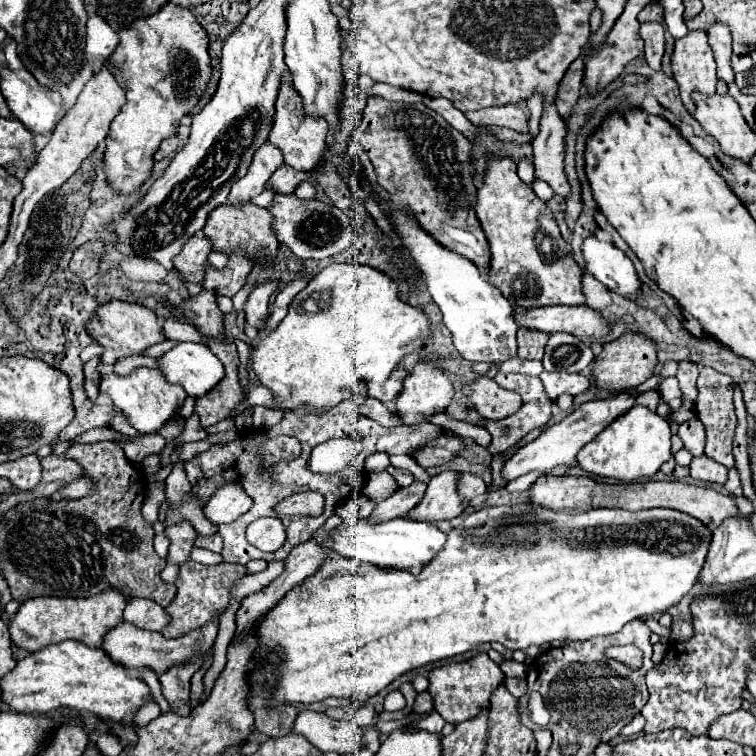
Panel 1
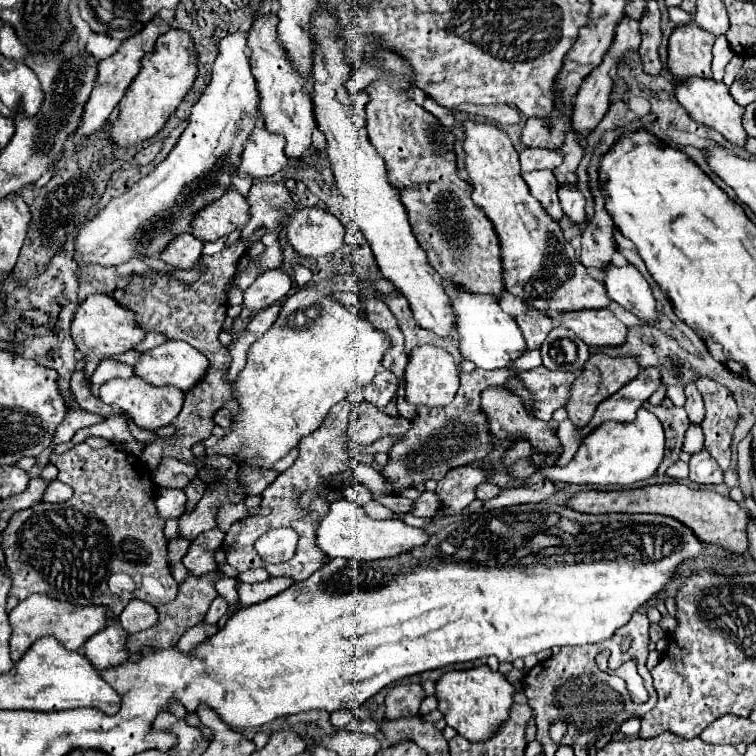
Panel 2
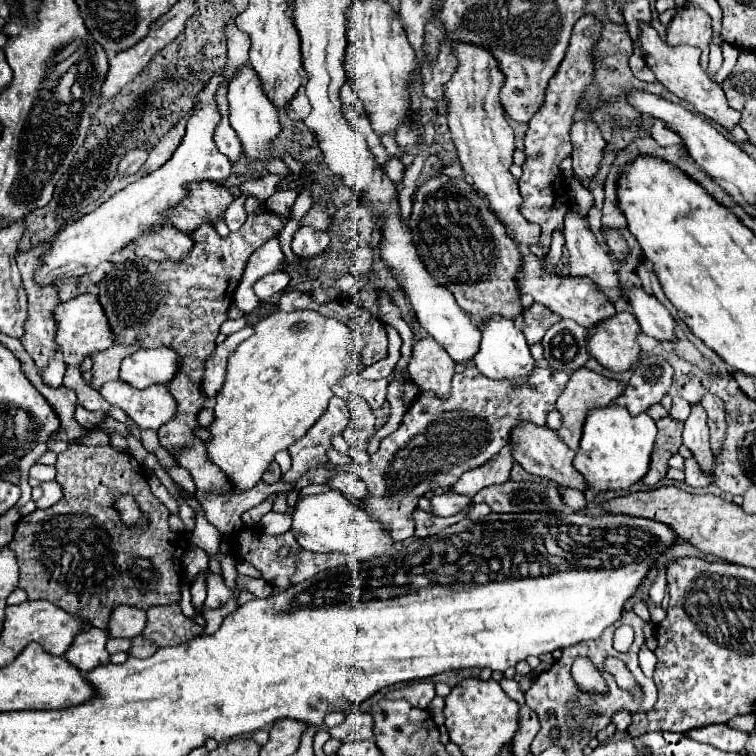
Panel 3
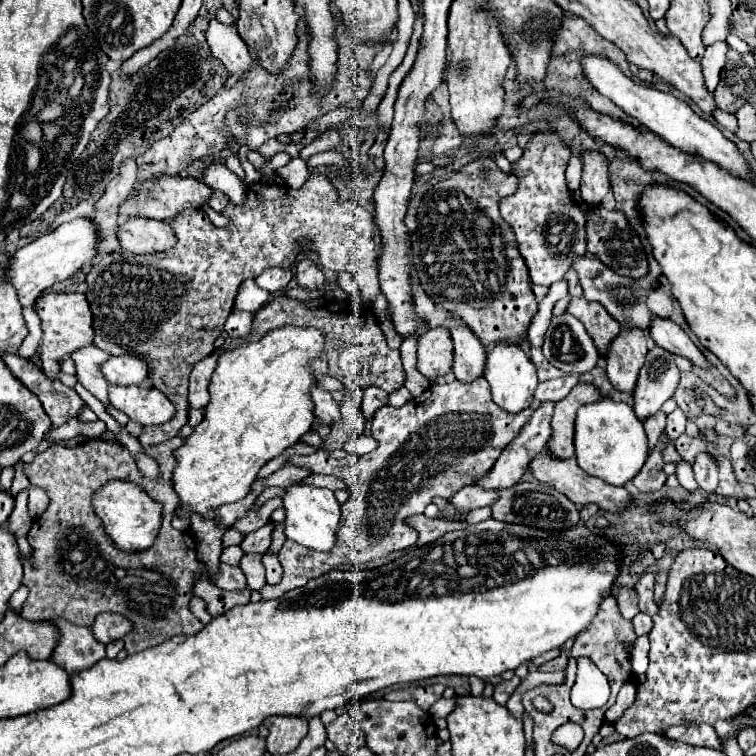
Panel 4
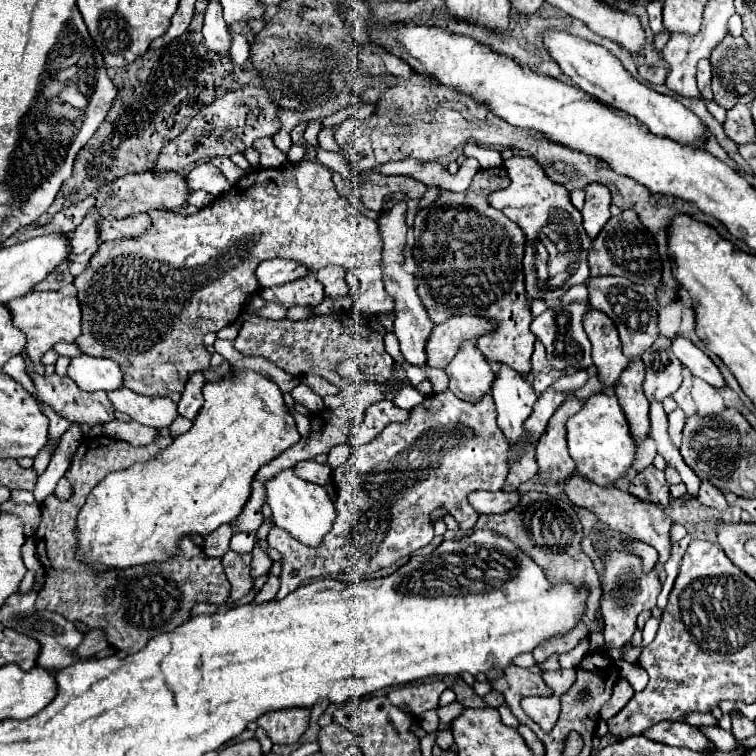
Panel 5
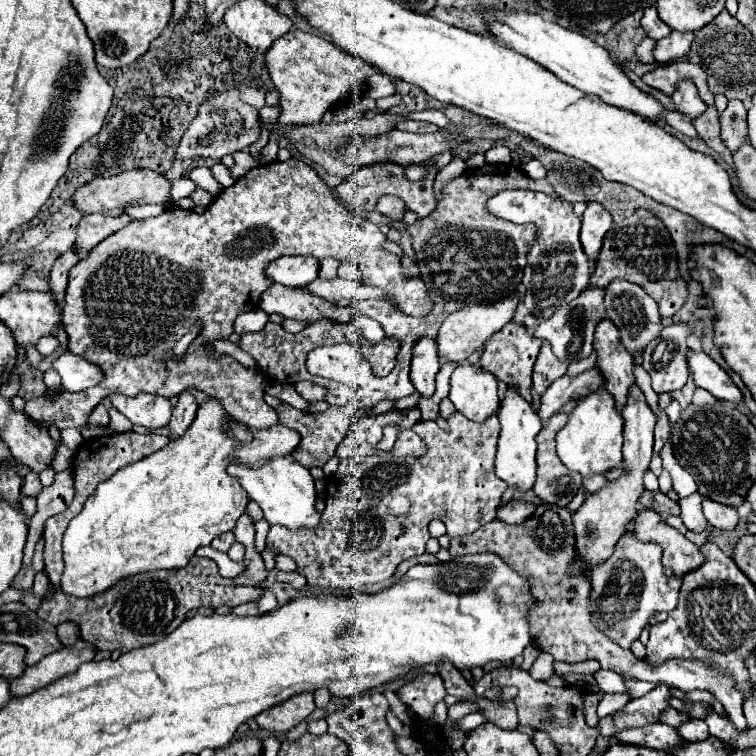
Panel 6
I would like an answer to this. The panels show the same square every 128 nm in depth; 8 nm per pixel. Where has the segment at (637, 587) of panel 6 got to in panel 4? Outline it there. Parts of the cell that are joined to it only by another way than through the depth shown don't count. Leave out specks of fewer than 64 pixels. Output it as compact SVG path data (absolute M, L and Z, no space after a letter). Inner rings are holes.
M622 588L618 592L618 606L620 606L620 612L624 618L632 620L640 610L638 610L638 596L634 590L628 590L628 588Z

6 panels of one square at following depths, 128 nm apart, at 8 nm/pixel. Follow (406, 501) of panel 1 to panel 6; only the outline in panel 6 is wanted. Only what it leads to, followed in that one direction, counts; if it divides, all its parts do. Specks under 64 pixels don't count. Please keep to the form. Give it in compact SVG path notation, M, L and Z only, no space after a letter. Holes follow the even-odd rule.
M510 500L506 504L500 504L496 508L496 518L508 524L518 524L524 522L530 514L534 512L534 504L526 500Z

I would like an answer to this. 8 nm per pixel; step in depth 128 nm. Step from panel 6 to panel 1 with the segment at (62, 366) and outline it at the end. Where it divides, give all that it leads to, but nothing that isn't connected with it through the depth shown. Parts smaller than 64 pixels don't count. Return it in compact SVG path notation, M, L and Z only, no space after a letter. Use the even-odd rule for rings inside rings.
M180 342L158 360L168 382L184 386L188 396L194 398L204 396L224 378L224 364L206 344Z

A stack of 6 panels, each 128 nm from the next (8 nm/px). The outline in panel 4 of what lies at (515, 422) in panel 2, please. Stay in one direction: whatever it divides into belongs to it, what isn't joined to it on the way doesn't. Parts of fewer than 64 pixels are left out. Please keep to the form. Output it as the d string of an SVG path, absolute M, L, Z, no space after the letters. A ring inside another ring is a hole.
M544 448L544 452L532 460L532 464L530 464L528 470L532 472L532 476L534 476L536 480L546 482L546 484L550 484L552 488L556 488L558 492L566 494L576 506L596 502L602 510L618 512L618 510L622 510L622 508L630 502L630 494L628 494L624 488L616 488L616 486L604 484L604 480L600 480L600 478L588 476L588 474L576 464L576 458L574 458L574 456L568 458L568 460L552 460L552 456L548 456L548 448Z

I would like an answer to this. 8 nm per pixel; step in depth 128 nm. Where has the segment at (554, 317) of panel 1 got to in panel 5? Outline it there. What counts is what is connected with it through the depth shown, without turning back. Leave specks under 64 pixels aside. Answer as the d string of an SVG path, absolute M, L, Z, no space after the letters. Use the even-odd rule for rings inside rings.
M636 358L630 360L628 368L624 368L624 374L620 374L620 380L616 380L614 388L614 394L630 422L630 430L636 444L640 444L650 432L648 400L642 392L642 380L644 380L644 362L642 358Z

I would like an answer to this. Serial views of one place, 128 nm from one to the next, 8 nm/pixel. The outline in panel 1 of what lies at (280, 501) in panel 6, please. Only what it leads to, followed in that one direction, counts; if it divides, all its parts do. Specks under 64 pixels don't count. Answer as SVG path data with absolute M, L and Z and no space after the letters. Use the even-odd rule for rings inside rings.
M354 498L342 502L336 508L336 514L342 518L342 524L338 526L338 532L336 532L334 550L340 556L370 562L374 566L400 568L404 572L412 572L412 576L418 576L422 572L424 564L428 564L428 560L432 560L432 556L436 556L436 552L440 552L446 544L446 534L442 530L438 530L434 524L426 524L426 522L394 518L384 524L370 526L360 516L358 502Z

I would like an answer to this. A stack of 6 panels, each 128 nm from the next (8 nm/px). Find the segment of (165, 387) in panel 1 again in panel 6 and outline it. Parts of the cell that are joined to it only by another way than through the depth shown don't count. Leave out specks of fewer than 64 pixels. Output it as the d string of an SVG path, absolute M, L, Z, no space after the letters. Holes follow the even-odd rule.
M112 394L110 402L132 424L140 424L150 430L166 426L172 416L172 400L154 394L138 394L138 396Z

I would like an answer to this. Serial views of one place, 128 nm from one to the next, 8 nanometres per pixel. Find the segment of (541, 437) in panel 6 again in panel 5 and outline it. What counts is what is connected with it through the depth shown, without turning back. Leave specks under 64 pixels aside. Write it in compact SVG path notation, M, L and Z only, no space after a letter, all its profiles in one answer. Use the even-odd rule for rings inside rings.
M568 396L564 404L552 414L546 432L536 446L536 462L540 466L538 476L542 480L560 482L568 478L574 470L574 460L568 454L566 444L566 420L582 408L582 400Z

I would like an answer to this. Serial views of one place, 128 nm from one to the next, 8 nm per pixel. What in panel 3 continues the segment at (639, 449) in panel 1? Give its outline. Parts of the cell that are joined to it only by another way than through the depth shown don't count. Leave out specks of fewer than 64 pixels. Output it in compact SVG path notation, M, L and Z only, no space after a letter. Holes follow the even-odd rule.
M610 404L604 408L592 408L586 416L584 434L580 448L576 450L574 466L584 476L587 501L592 501L602 490L626 490L628 486L640 482L652 458L652 448L656 442L656 422L648 414L630 416L626 408Z

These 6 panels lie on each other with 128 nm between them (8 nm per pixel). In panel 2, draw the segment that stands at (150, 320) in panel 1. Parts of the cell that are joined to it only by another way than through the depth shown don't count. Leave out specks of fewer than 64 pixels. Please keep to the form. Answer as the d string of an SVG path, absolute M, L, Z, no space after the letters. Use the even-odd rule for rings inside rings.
M106 294L88 296L80 304L80 308L76 310L74 320L72 320L72 338L78 346L78 350L86 356L84 372L88 378L92 376L96 366L106 356L118 356L118 354L132 350L134 346L138 346L144 340L144 336L146 336L146 332L136 324L136 314Z

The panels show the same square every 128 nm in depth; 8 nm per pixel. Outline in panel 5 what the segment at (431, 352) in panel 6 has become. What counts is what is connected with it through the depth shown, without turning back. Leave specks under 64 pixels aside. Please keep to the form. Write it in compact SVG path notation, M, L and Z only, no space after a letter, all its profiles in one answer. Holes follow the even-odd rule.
M394 200L394 206L386 212L380 214L378 218L378 232L382 238L382 274L384 274L384 288L390 294L390 298L394 300L394 334L398 336L400 342L400 352L404 354L404 358L412 364L426 364L426 354L424 354L424 346L426 340L434 328L432 320L428 320L428 312L424 308L424 304L418 298L416 292L416 284L414 284L414 276L408 274L404 270L406 264L406 246L408 246L408 230L410 226L406 224L406 200Z

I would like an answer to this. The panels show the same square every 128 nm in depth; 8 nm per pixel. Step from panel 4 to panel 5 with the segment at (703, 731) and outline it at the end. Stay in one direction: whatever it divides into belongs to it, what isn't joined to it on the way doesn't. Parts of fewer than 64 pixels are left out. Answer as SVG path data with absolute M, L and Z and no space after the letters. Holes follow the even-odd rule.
M660 722L654 724L652 728L648 728L648 732L644 732L646 738L662 742L662 744L670 744L670 746L686 746L690 750L698 750L698 752L708 752L712 748L712 742L704 736L704 732L698 726L690 726L686 722L676 722L676 724L668 724L668 722Z

